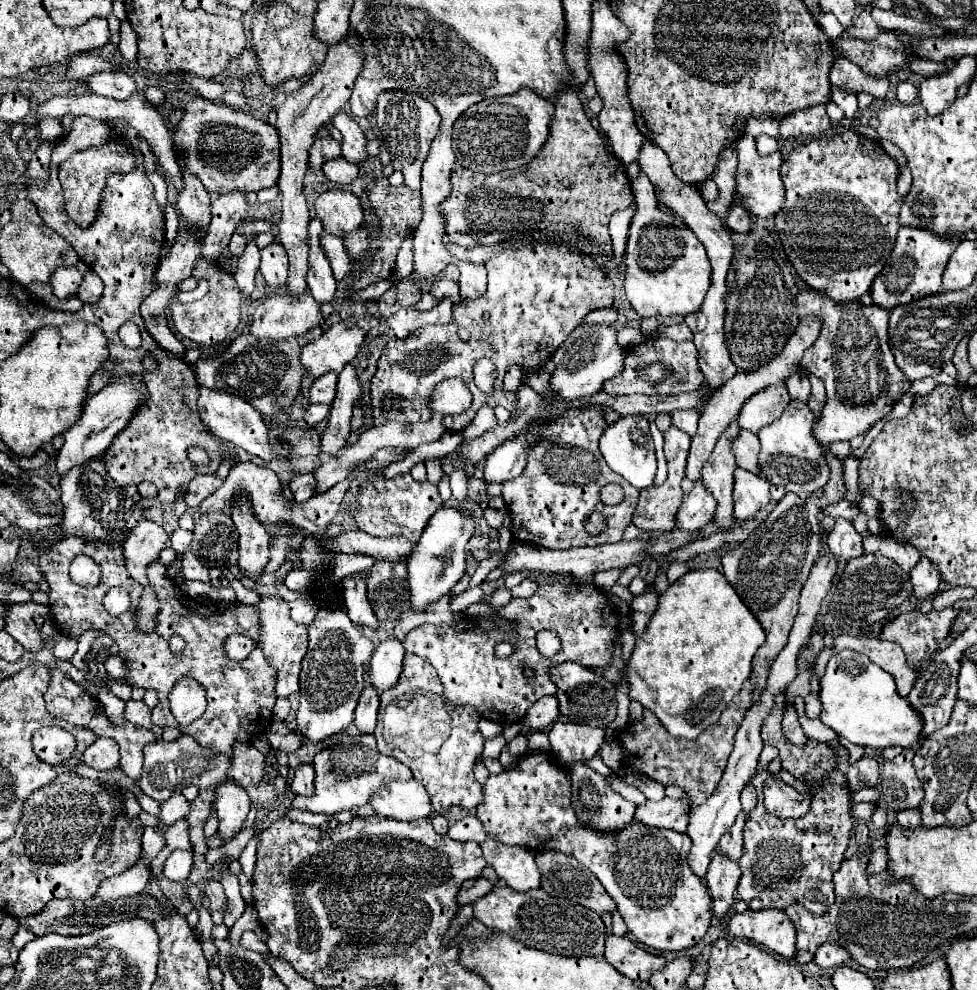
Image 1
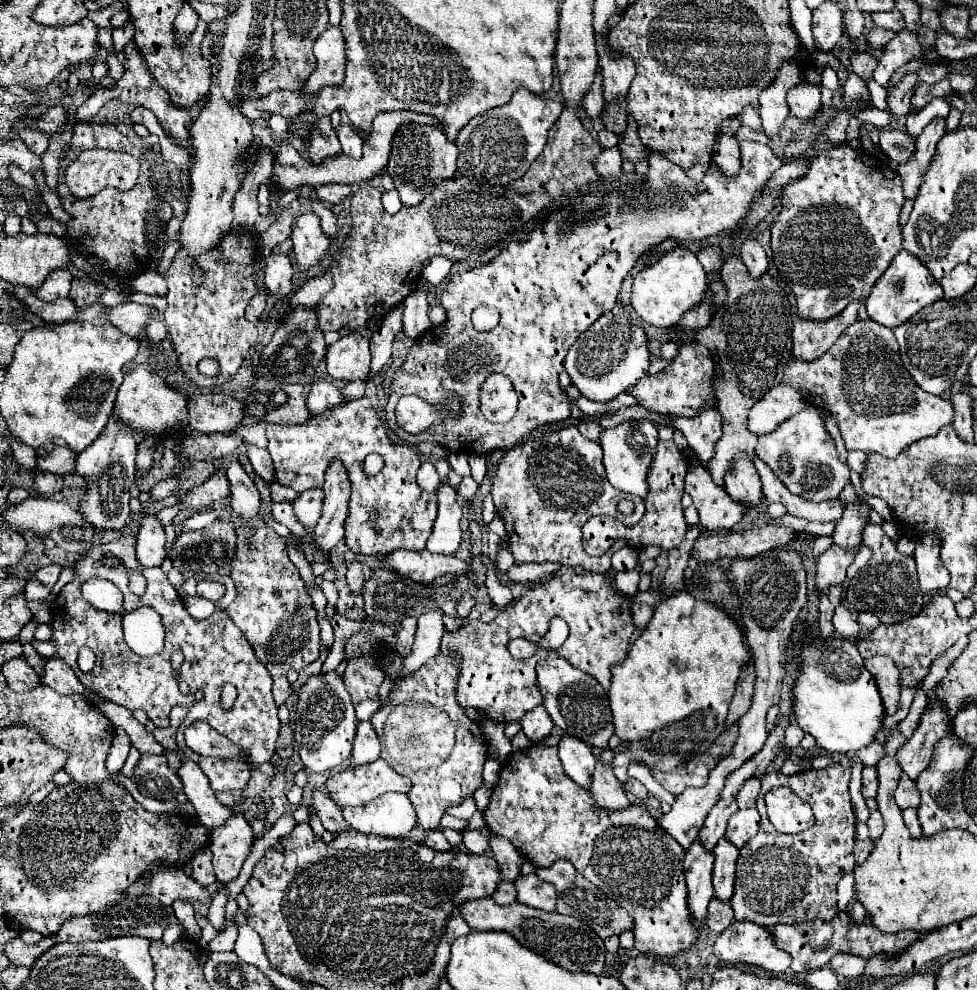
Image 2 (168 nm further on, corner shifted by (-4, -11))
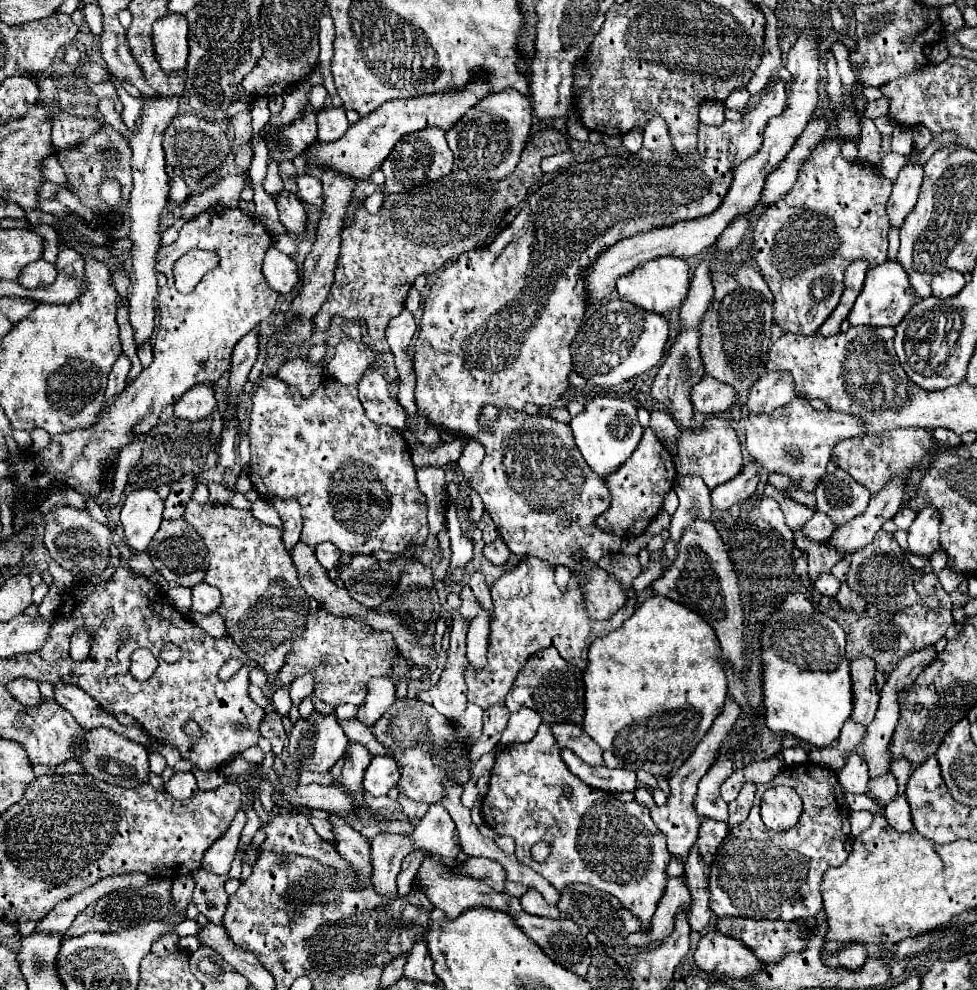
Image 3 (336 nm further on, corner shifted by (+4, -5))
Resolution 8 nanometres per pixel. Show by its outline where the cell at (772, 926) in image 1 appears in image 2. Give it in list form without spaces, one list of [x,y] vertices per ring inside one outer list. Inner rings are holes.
[[[734,922],[732,926],[728,926],[718,936],[718,940],[714,944],[714,954],[726,964],[754,964],[754,966],[766,968],[774,974],[788,972],[788,968],[792,964],[792,956],[776,946],[772,932],[768,928],[764,928],[760,924],[752,924],[752,922]]]

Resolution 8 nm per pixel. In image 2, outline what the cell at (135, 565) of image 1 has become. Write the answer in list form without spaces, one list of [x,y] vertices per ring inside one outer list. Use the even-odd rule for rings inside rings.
[[[146,516],[140,524],[136,556],[138,556],[140,566],[144,566],[144,568],[160,566],[166,558],[164,526],[154,516]]]

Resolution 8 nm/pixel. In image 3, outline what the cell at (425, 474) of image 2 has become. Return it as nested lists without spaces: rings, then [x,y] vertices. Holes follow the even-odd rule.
[[[486,404],[480,410],[478,434],[470,438],[456,438],[452,444],[442,444],[442,448],[436,450],[418,444],[412,450],[412,462],[416,466],[444,466],[450,458],[460,458],[470,440],[480,442],[486,454],[468,484],[482,498],[484,510],[490,514],[510,552],[518,556],[536,556],[552,566],[566,566],[572,574],[580,574],[580,578],[584,578],[580,580],[580,586],[584,586],[588,594],[588,598],[584,598],[584,606],[592,620],[608,620],[616,614],[628,602],[628,596],[617,580],[611,579],[614,577],[596,566],[604,554],[620,550],[614,546],[614,536],[602,532],[594,524],[596,516],[608,508],[608,488],[604,486],[604,480],[584,462],[582,454],[578,454],[572,428],[550,416],[528,416],[518,410],[500,412],[496,406]],[[574,552],[582,552],[586,562],[574,562]]]

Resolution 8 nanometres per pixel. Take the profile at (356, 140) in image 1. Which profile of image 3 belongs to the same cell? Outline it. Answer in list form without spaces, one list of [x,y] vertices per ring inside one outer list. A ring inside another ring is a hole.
[[[334,106],[334,108],[318,110],[316,126],[318,126],[316,144],[324,144],[324,142],[340,140],[350,124],[348,124],[346,110],[342,106]]]

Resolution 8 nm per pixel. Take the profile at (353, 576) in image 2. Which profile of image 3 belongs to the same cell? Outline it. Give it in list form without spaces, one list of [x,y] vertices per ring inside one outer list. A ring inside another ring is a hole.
[[[324,542],[324,544],[318,544],[314,546],[314,554],[318,558],[318,562],[326,568],[326,570],[332,570],[340,560],[342,560],[342,554],[336,546],[332,546],[332,542]]]

